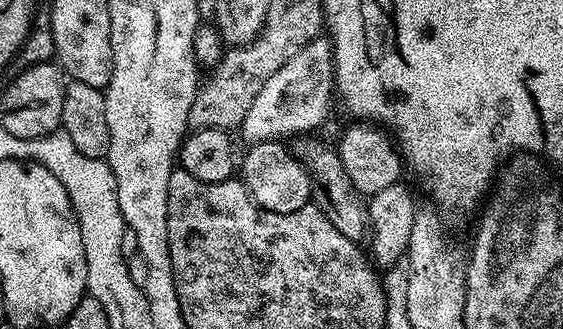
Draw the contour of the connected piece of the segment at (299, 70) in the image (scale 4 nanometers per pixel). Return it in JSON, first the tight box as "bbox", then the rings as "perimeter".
{"bbox":[241,35,335,145],"perimeter":[[[326,35],[311,40],[304,48],[299,48],[265,86],[253,98],[253,106],[249,106],[249,114],[245,114],[241,125],[241,133],[248,145],[260,144],[266,140],[282,141],[283,136],[298,137],[300,134],[311,134],[315,127],[326,118],[333,108],[335,91],[335,52],[331,48],[330,39]]]}

